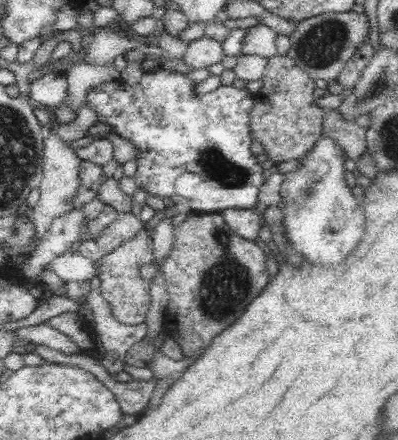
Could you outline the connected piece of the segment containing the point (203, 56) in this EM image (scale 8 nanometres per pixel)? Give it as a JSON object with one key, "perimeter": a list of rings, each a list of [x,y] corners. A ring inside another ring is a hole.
{"perimeter":[[[204,34],[201,38],[188,42],[183,60],[191,67],[200,69],[221,63],[223,55],[223,42]]]}

